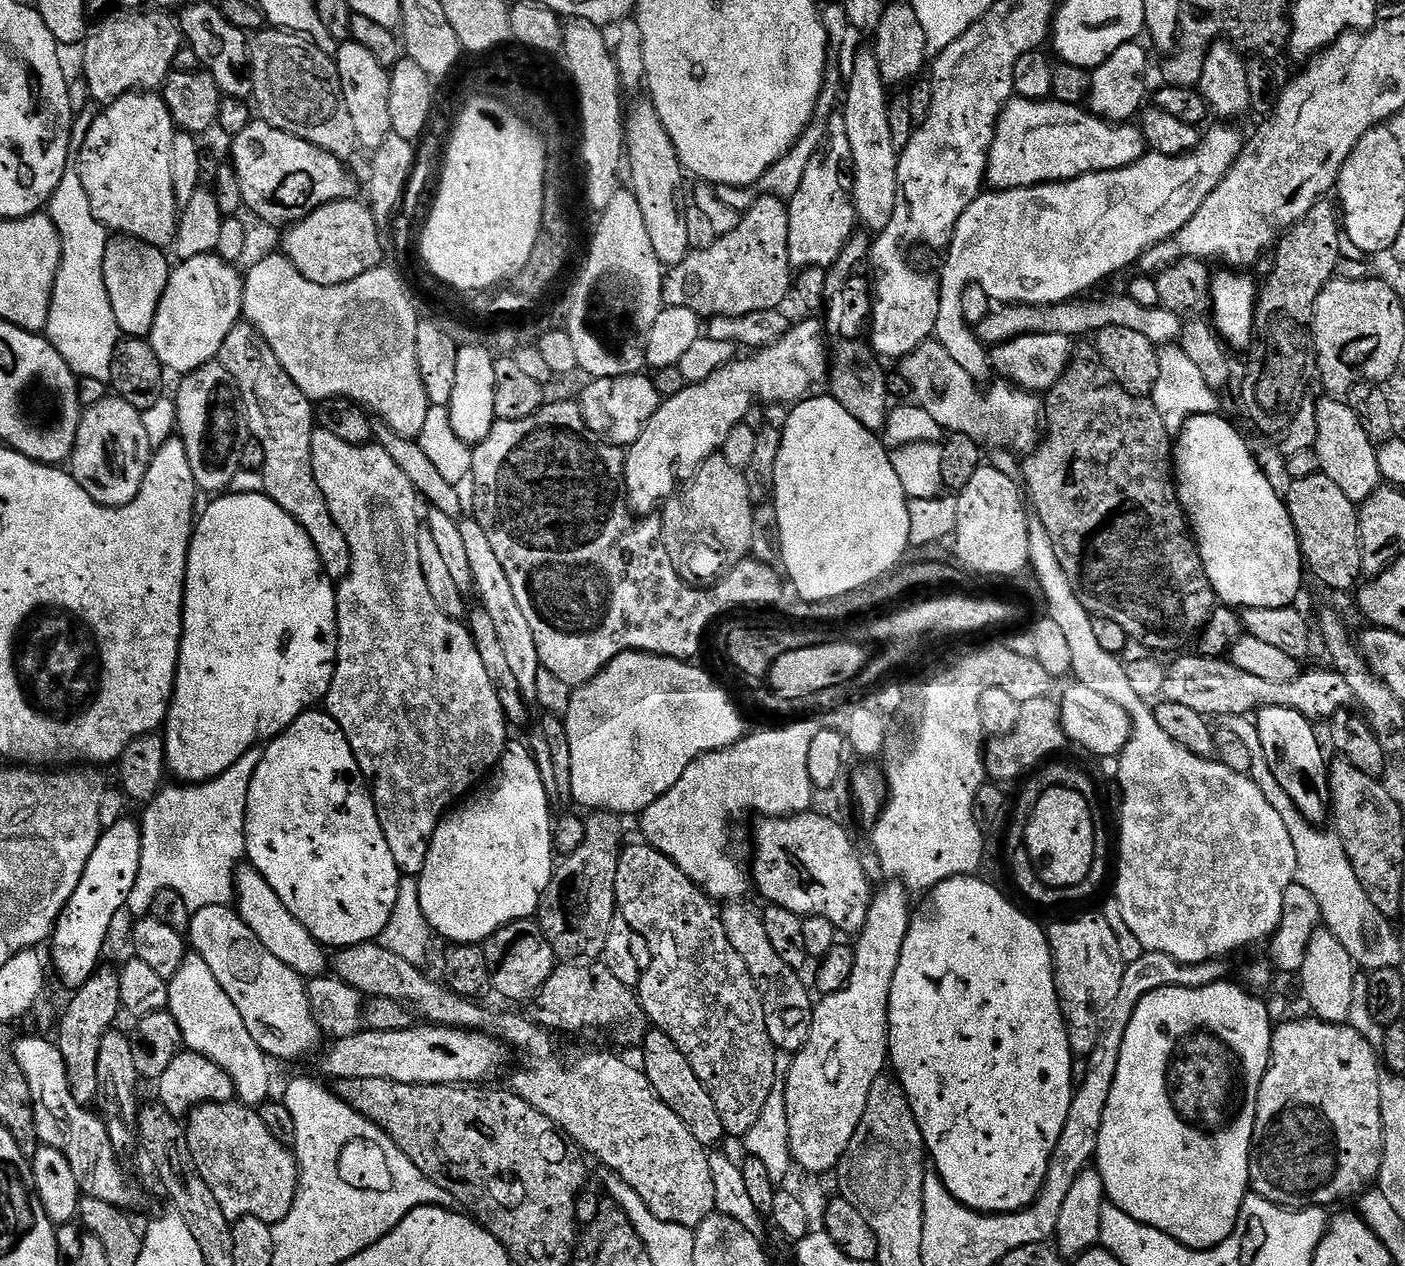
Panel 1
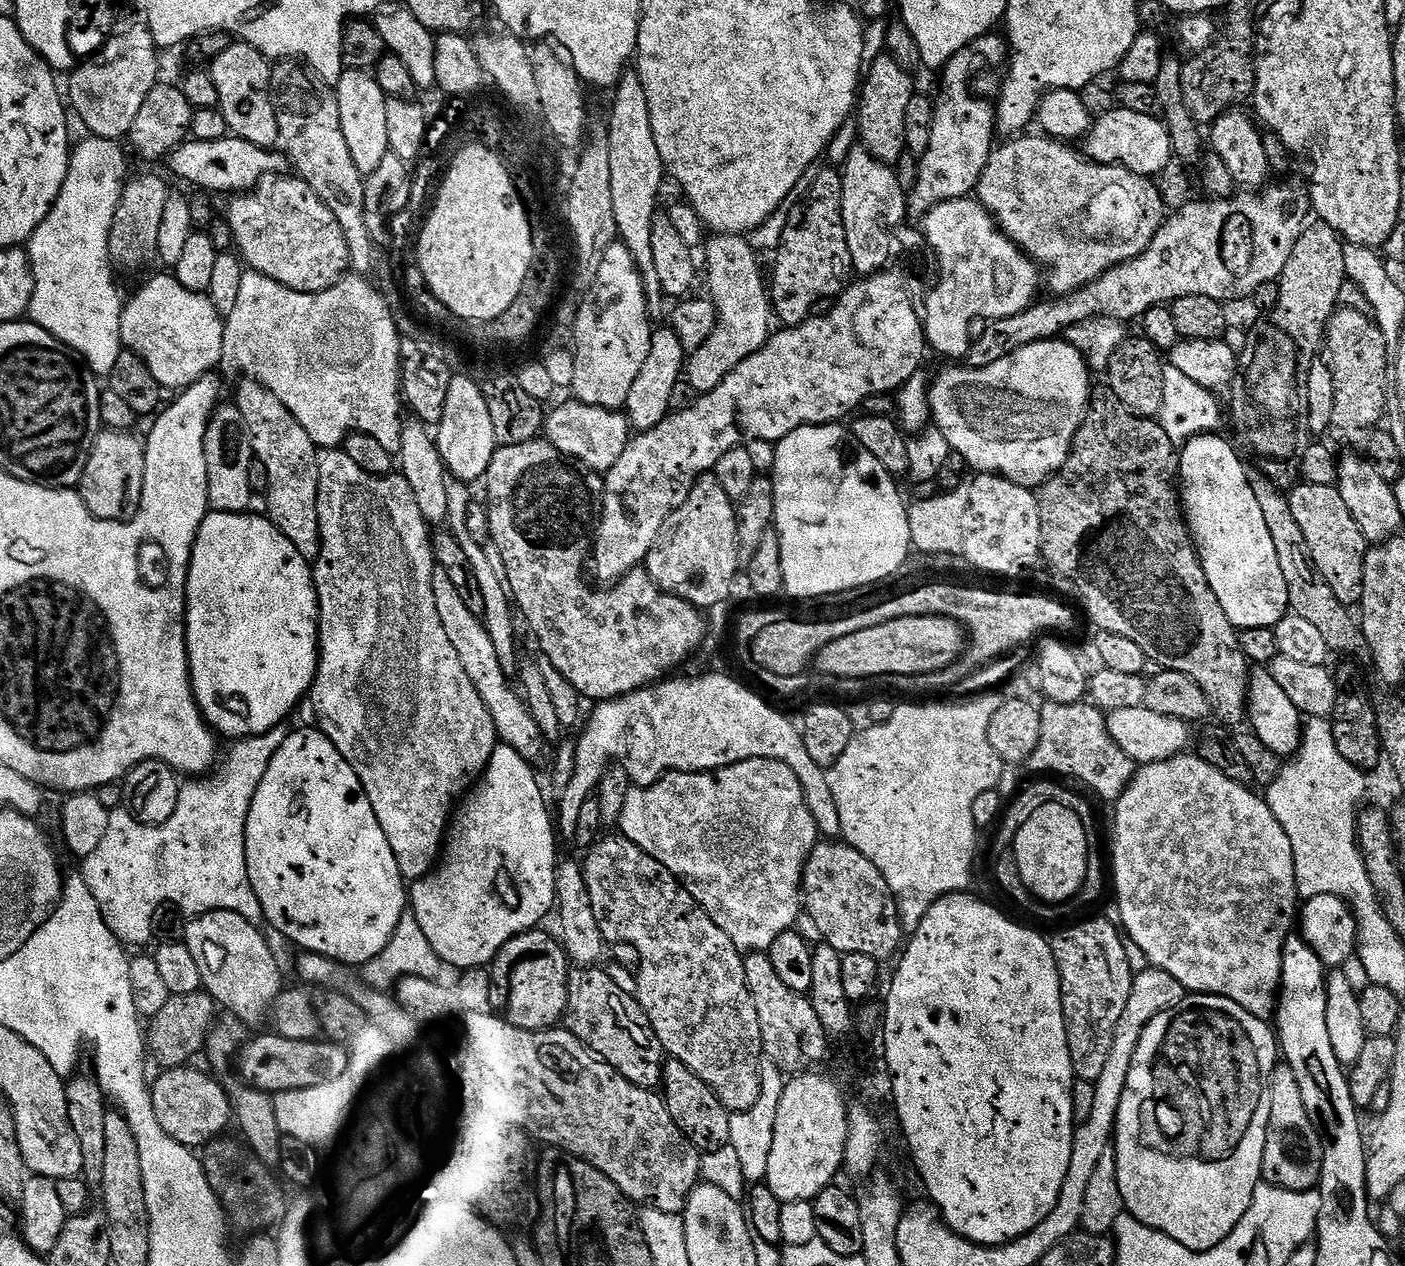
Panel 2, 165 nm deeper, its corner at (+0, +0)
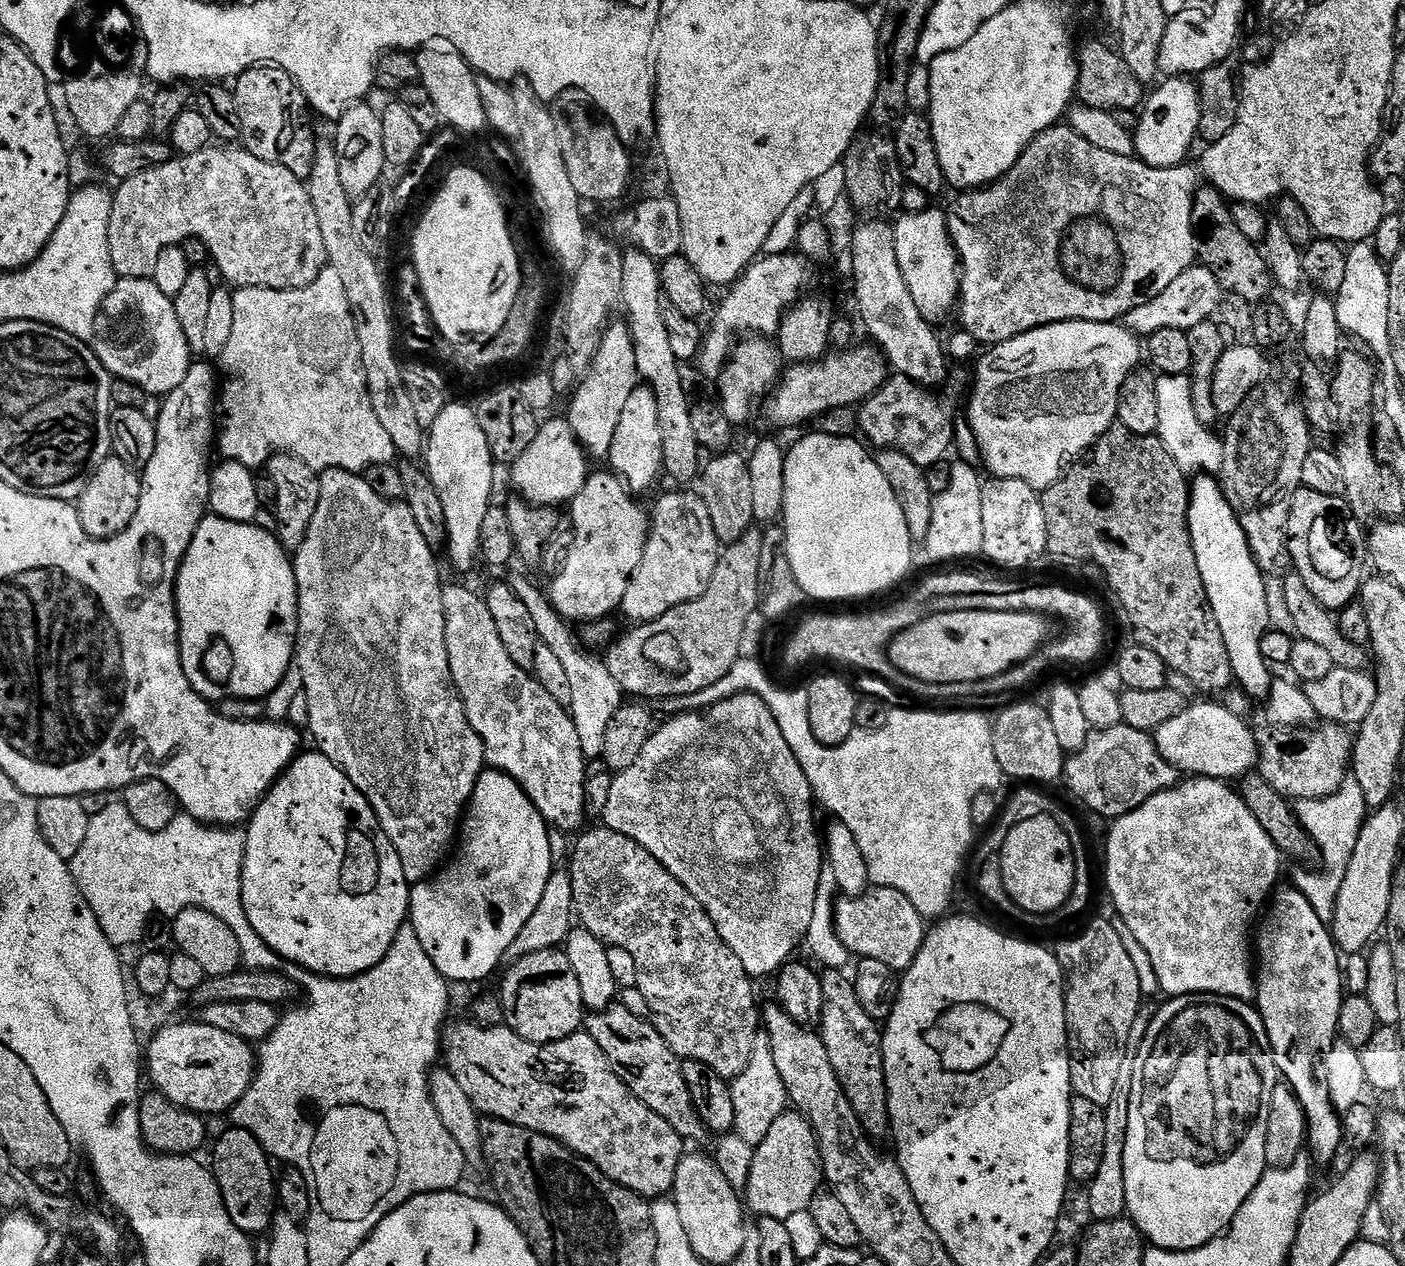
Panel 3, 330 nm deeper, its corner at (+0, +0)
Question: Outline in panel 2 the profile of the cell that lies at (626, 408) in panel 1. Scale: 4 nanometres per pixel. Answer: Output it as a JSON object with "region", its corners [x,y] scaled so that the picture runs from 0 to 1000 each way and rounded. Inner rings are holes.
{"region":[[[404,314],[402,319],[389,326],[386,341],[401,360],[428,374],[433,373],[437,365],[443,362],[448,347],[448,336],[443,325],[420,321],[409,314]]]}

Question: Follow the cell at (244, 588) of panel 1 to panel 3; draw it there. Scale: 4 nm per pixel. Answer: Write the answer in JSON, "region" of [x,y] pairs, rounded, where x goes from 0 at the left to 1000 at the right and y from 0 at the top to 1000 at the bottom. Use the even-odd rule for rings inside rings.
{"region":[[[146,407],[144,412],[138,419],[138,425],[132,434],[131,442],[128,445],[128,453],[125,457],[125,487],[128,492],[128,519],[130,529],[135,539],[135,542],[149,555],[156,555],[162,551],[167,552],[187,554],[201,539],[204,529],[209,523],[211,517],[211,492],[212,491],[212,463],[208,446],[209,440],[206,434],[201,432],[196,420],[186,419],[181,412],[164,412],[157,408]]]}

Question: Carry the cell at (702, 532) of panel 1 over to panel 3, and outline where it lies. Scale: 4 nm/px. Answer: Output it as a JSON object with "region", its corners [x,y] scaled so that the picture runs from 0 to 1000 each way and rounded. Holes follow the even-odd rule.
{"region":[[[493,387],[475,389],[463,401],[461,427],[454,450],[446,463],[443,483],[453,494],[471,488],[475,483],[497,473],[505,461],[514,435],[502,397]],[[493,388],[493,389],[490,389]]]}

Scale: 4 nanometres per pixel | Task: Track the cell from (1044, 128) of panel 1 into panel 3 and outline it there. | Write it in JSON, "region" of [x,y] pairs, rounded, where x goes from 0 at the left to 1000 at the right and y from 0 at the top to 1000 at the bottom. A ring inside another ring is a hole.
{"region":[[[831,62],[823,73],[815,78],[810,88],[807,110],[809,123],[819,133],[839,133],[843,129],[854,103],[854,73],[851,66]]]}

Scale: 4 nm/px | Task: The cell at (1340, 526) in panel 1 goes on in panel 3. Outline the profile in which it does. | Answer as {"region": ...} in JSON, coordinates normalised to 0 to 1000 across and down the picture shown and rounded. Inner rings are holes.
{"region":[[[926,384],[921,390],[917,407],[916,438],[920,438],[922,454],[930,460],[930,466],[946,482],[954,482],[964,475],[972,457],[971,442],[974,442],[972,420],[955,392],[938,390]]]}

